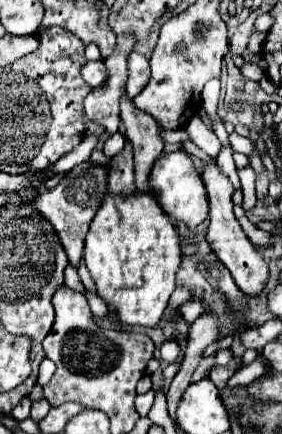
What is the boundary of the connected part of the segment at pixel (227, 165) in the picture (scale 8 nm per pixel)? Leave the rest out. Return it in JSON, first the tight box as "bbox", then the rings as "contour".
{"bbox":[216,145,240,189],"contour":[[[226,145],[222,149],[222,153],[218,155],[216,159],[220,171],[224,171],[224,175],[230,179],[230,183],[234,185],[234,189],[240,189],[240,179],[238,179],[238,171],[236,171],[236,165],[234,165],[234,159],[232,159],[232,149]]]}

